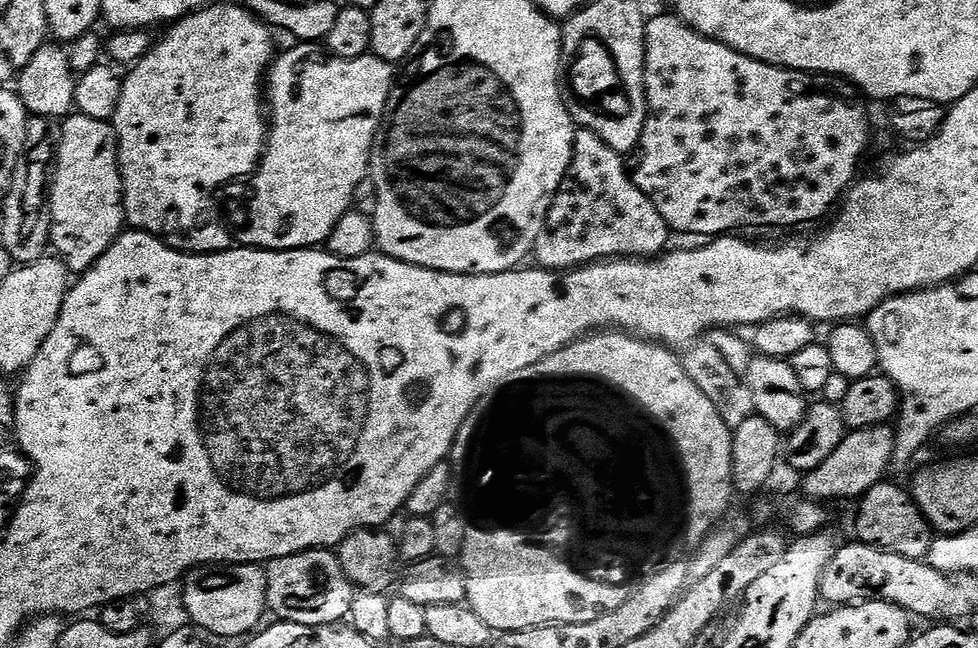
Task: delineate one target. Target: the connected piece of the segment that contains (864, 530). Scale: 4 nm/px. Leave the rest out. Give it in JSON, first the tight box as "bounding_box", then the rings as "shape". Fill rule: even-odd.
{"bounding_box":[855,483,934,561],"shape":[[[888,483],[875,484],[865,496],[859,497],[855,539],[861,544],[873,544],[876,548],[902,554],[902,558],[927,561],[934,529],[909,493],[905,489],[903,492],[896,484]]]}

